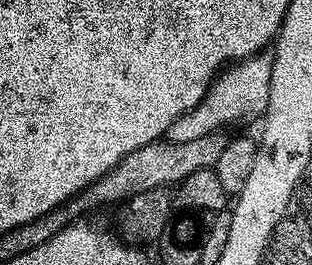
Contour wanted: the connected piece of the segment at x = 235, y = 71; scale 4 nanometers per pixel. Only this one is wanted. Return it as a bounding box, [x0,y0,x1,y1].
[167,49,274,143]

